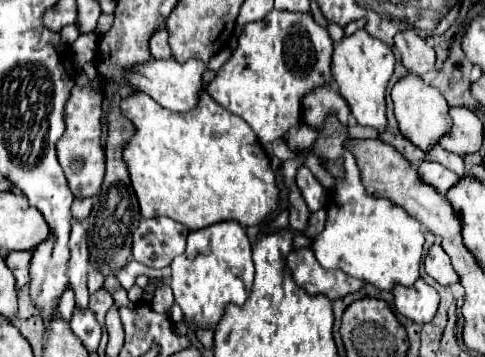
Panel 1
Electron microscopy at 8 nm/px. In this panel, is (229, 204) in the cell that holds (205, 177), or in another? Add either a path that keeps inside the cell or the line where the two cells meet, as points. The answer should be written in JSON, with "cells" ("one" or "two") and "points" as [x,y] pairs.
{"cells":"one","points":[[225,185]]}

